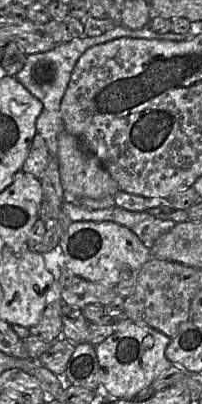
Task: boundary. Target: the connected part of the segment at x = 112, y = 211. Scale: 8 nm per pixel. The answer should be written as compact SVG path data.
M64 202L63 212L70 221L112 221L125 226L149 249L176 224L174 221L156 218L145 211L126 210L116 204L110 208L93 210L80 207L76 202Z

